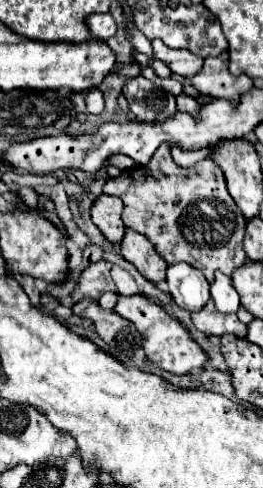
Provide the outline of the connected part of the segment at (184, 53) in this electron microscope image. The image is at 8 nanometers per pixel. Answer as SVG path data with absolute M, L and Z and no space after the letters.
M153 40L151 46L153 46L153 58L161 60L171 72L179 76L185 76L185 78L195 76L203 66L203 58L191 54L189 50L173 50L159 40Z

